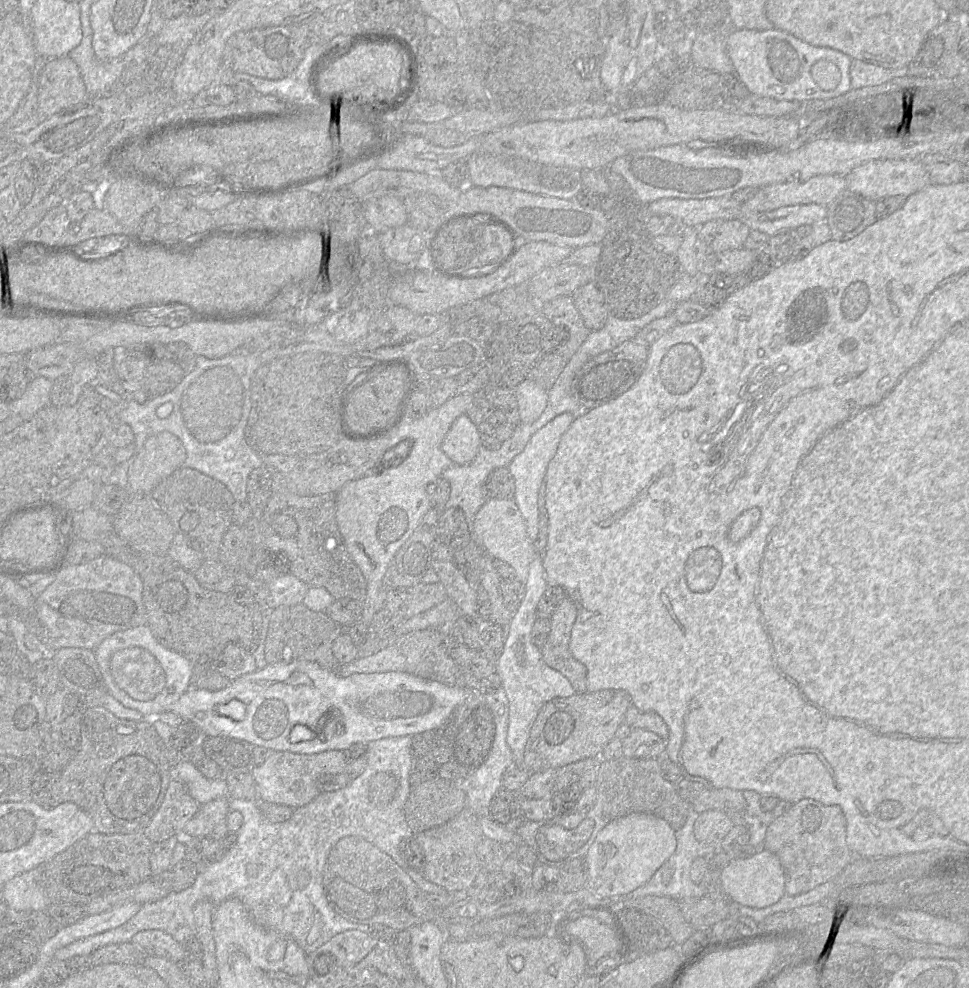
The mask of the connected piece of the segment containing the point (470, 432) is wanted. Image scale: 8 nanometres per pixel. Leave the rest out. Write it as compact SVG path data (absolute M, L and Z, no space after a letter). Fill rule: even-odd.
M463 414L451 425L441 448L453 463L465 465L476 457L481 444L477 425Z

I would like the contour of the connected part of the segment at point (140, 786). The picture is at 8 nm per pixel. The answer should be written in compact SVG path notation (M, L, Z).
M89 707L82 719L81 742L78 751L73 756L70 763L60 773L58 781L54 786L44 794L34 794L31 789L31 799L46 809L52 809L63 802L73 802L83 809L93 820L94 831L102 834L133 834L140 833L147 827L152 817L161 806L168 785L173 779L173 767L171 765L171 755L167 752L167 748L162 738L157 733L155 727L151 723L151 719L143 720L127 720L115 716L109 710L103 707Z

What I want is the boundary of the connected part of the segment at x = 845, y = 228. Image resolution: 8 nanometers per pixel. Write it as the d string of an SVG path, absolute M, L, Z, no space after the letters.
M844 191L827 207L826 223L831 239L847 241L877 221L876 202Z

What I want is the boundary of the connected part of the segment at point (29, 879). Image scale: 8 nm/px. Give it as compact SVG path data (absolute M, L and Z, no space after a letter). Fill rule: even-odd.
M45 864L17 875L1 887L1 898L10 909L16 911L46 911L51 902L42 887Z

